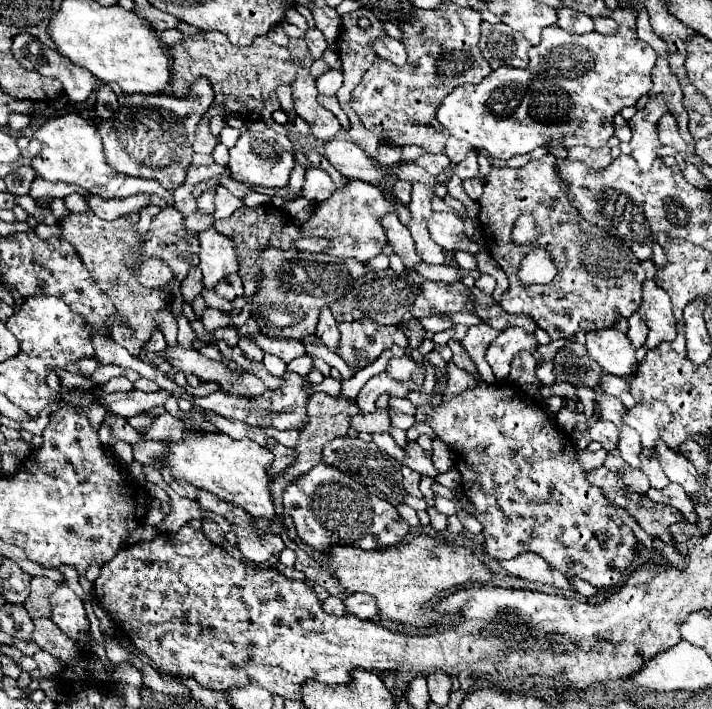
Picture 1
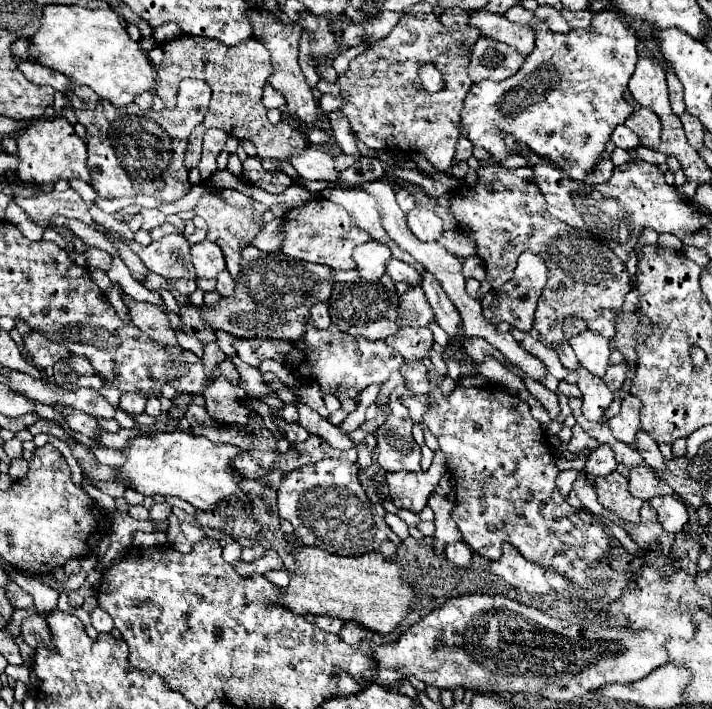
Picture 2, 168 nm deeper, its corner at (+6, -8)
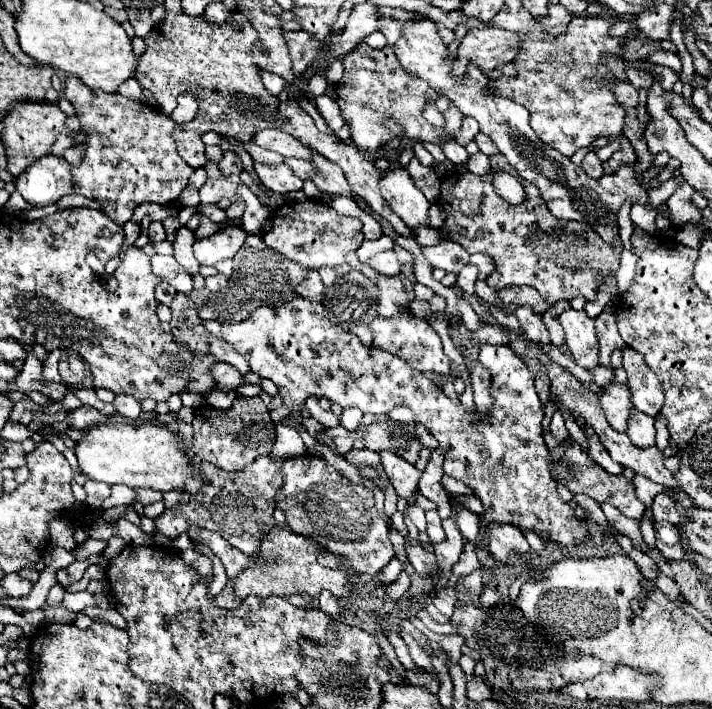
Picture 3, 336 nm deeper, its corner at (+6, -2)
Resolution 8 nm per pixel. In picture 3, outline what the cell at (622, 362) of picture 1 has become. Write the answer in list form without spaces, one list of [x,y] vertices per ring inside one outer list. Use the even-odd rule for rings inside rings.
[[[574,309],[564,311],[558,319],[566,333],[566,345],[576,363],[582,365],[584,369],[594,369],[598,365],[598,351],[600,351],[594,319],[590,319],[584,311]]]

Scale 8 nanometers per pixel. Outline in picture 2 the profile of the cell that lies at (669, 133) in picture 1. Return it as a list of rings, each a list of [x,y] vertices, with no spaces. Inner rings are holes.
[[[641,107],[635,110],[625,125],[638,135],[642,146],[654,148],[660,143],[661,123],[650,108]]]

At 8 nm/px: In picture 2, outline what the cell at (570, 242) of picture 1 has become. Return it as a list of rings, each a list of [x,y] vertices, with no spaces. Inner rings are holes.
[[[480,167],[478,183],[472,187],[460,185],[450,193],[450,201],[458,229],[474,239],[476,255],[484,261],[486,279],[493,289],[500,288],[513,277],[522,251],[536,251],[546,261],[548,281],[538,299],[534,327],[548,343],[560,343],[564,339],[562,323],[568,315],[582,317],[588,329],[608,339],[614,337],[616,313],[622,309],[624,295],[630,291],[626,265],[592,233],[572,229],[548,213],[544,197],[536,189],[532,169]]]

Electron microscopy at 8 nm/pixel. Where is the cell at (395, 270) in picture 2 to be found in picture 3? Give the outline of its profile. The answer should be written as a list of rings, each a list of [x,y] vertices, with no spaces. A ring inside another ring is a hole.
[[[384,251],[384,253],[378,253],[374,259],[370,259],[370,263],[368,263],[368,265],[370,265],[372,269],[376,269],[378,273],[388,275],[388,277],[398,275],[398,271],[400,271],[400,267],[402,267],[394,251]]]

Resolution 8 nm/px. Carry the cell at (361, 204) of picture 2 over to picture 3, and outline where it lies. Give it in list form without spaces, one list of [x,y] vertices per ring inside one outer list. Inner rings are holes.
[[[312,153],[312,165],[320,171],[312,181],[316,183],[316,187],[324,193],[338,193],[338,195],[348,195],[352,197],[356,203],[366,203],[364,199],[360,199],[358,195],[352,193],[352,189],[348,187],[348,181],[344,179],[344,173],[340,171],[338,165],[330,163],[328,159],[324,159],[318,153]]]

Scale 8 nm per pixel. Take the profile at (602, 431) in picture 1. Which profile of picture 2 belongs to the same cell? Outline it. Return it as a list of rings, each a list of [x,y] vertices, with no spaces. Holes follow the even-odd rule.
[[[600,445],[596,451],[592,451],[586,461],[586,471],[596,477],[606,477],[614,473],[616,461],[612,457],[612,449],[608,449],[608,445]]]

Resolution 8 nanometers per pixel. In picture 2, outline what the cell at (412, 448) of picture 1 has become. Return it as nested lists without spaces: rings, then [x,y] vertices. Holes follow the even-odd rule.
[[[390,397],[392,413],[388,421],[378,427],[378,463],[384,471],[420,471],[420,445],[412,437],[412,419],[408,409]]]

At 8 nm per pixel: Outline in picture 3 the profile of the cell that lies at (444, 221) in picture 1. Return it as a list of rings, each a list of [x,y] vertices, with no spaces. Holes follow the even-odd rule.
[[[392,167],[384,173],[384,179],[380,181],[382,197],[388,201],[392,211],[408,225],[428,225],[428,209],[430,201],[424,197],[420,189],[414,187],[410,175],[402,167]]]

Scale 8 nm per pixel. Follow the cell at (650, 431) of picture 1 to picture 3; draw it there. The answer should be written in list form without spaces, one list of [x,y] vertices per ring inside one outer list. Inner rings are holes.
[[[614,381],[606,387],[606,391],[598,399],[600,399],[600,405],[604,409],[604,415],[606,415],[608,423],[616,431],[624,433],[628,429],[628,415],[634,409],[632,393],[630,393],[628,385],[622,385],[622,383]]]

